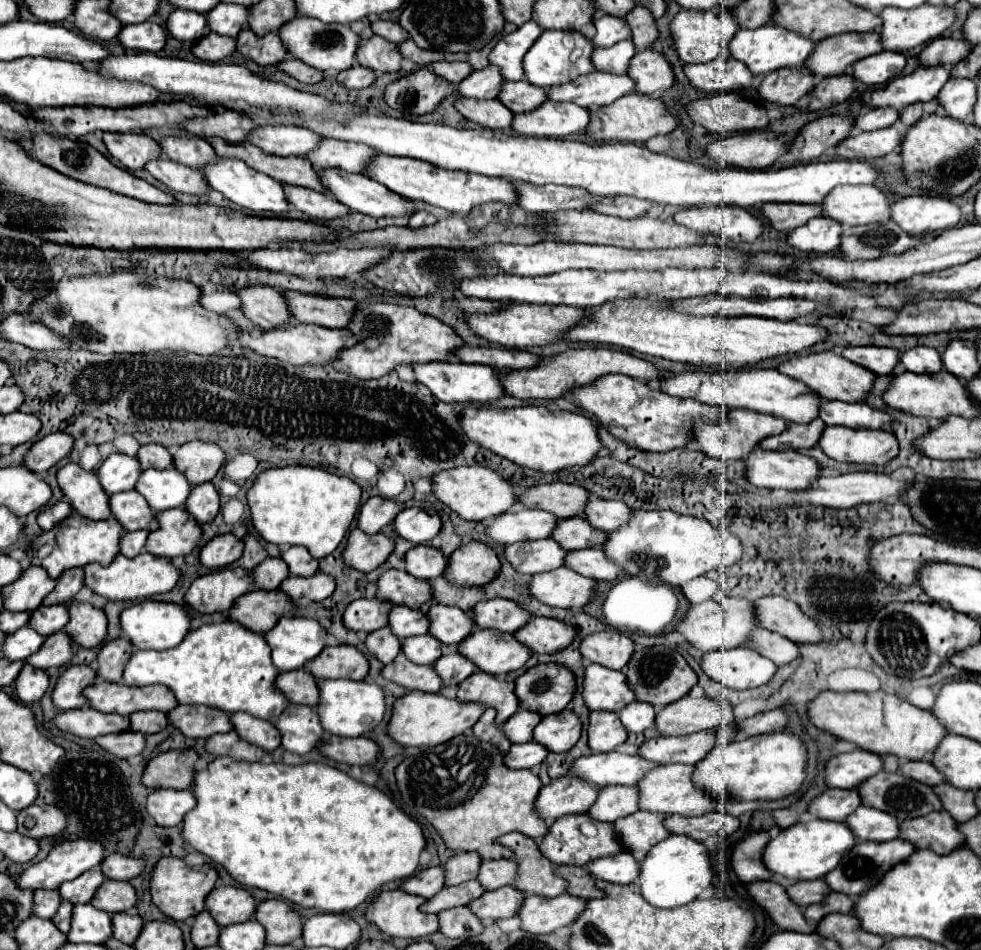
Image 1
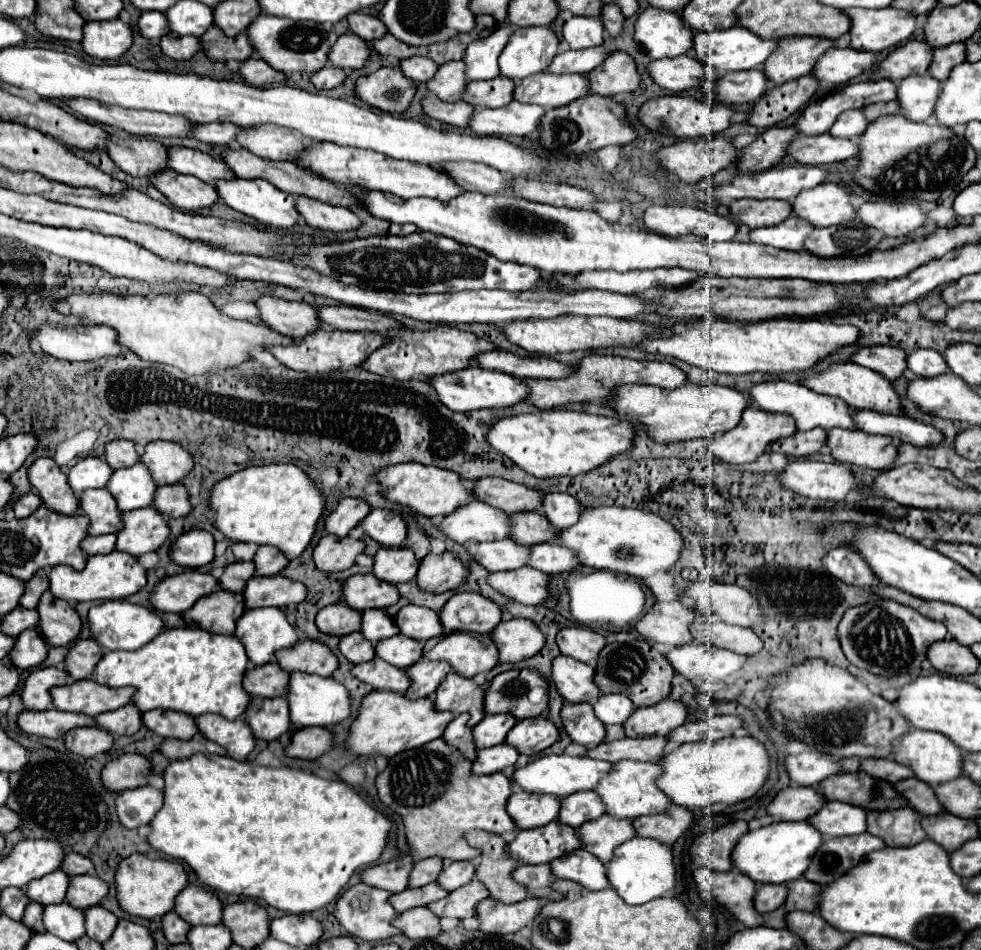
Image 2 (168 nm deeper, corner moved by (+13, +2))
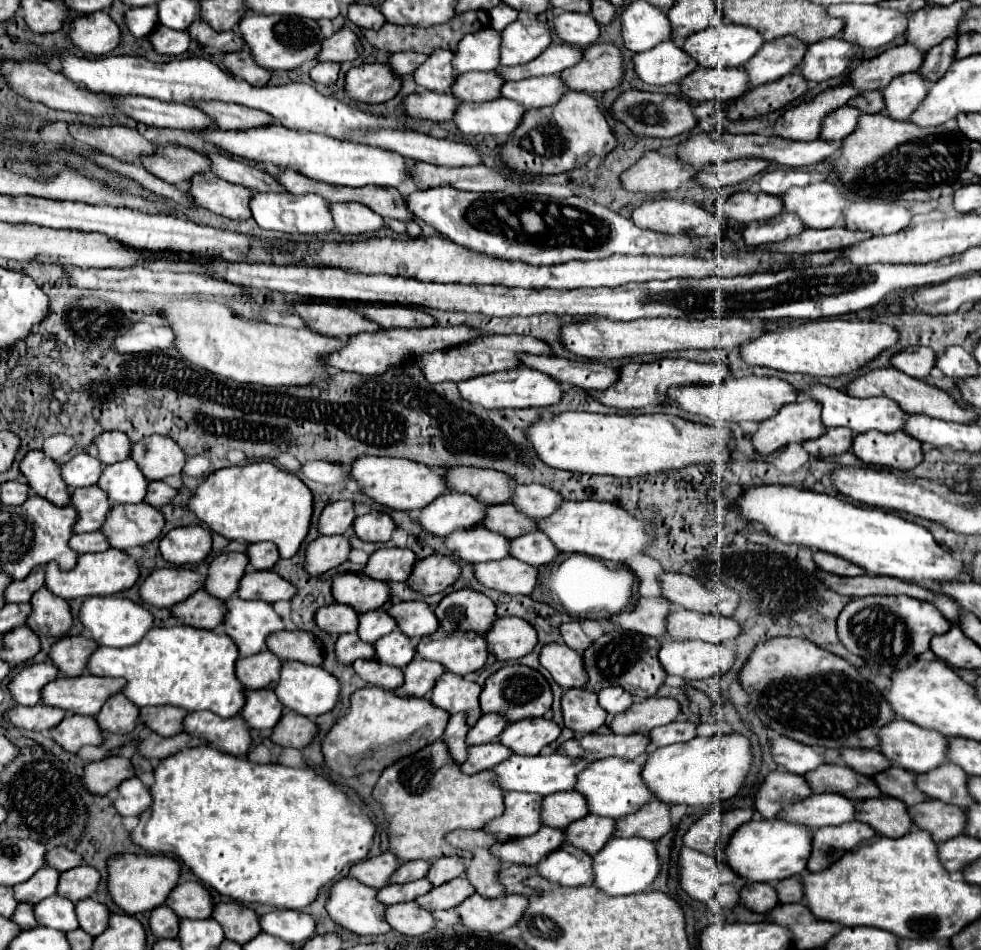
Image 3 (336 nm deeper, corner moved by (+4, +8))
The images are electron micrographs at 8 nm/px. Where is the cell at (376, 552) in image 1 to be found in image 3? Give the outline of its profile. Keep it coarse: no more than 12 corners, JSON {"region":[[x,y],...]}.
{"region":[[319,535],[305,549],[305,571],[315,577],[347,561],[343,535]]}

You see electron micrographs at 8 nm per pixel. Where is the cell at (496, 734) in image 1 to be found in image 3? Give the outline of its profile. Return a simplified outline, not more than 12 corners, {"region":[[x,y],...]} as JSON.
{"region":[[457,713],[449,719],[443,741],[461,765],[467,755],[467,723]]}

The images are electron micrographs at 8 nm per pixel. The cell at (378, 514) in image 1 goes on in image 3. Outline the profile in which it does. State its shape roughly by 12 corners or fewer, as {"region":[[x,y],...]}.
{"region":[[351,501],[329,503],[317,523],[321,535],[345,533],[355,521]]}

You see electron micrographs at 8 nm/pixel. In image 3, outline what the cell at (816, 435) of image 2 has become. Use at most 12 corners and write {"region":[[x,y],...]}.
{"region":[[829,429],[803,447],[813,457],[849,451],[853,431]]}

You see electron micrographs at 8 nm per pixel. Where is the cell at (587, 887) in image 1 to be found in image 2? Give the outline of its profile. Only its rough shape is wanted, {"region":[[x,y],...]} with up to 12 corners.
{"region":[[520,865],[514,879],[540,899],[556,901],[550,865]]}

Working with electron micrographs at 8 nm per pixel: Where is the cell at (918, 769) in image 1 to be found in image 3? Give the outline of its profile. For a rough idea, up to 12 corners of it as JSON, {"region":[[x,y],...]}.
{"region":[[839,749],[847,767],[875,775],[891,765],[875,749]]}

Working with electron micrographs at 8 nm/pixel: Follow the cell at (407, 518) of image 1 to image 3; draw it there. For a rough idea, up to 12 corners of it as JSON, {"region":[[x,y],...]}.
{"region":[[371,511],[353,523],[367,543],[391,539],[395,523],[387,513]]}

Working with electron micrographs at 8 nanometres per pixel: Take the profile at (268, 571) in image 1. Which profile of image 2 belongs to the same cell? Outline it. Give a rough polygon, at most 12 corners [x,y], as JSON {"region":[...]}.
{"region":[[230,563],[220,585],[226,591],[242,593],[256,565]]}

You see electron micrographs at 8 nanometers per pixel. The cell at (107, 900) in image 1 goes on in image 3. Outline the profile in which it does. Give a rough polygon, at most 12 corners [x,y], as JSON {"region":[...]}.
{"region":[[89,865],[59,873],[57,895],[77,903],[91,897],[99,873]]}

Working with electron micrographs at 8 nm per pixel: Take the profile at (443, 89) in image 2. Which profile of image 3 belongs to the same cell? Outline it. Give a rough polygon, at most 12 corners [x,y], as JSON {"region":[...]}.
{"region":[[433,51],[413,71],[427,91],[449,93],[453,53]]}

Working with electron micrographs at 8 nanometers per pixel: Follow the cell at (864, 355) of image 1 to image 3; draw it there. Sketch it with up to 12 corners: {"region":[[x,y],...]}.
{"region":[[909,347],[891,359],[893,367],[927,379],[937,353]]}

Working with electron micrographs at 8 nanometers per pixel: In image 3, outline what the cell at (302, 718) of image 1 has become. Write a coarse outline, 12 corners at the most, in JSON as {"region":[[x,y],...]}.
{"region":[[243,689],[241,717],[273,729],[283,707],[271,689]]}

